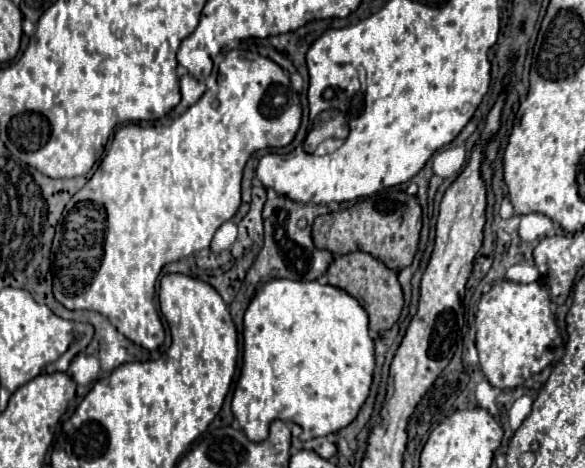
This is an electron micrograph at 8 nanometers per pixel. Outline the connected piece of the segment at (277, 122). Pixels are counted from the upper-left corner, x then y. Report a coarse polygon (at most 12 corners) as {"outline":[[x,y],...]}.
{"outline":[[234,49],[170,125],[122,125],[54,235],[68,309],[158,349],[166,263],[210,247],[302,109]]}

